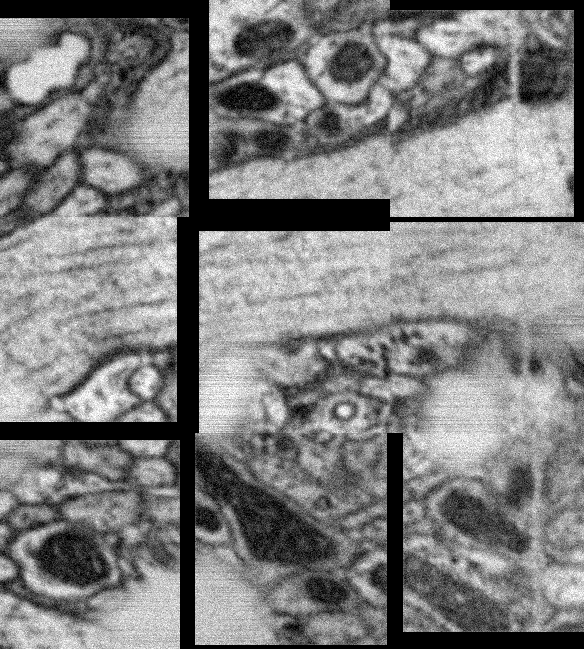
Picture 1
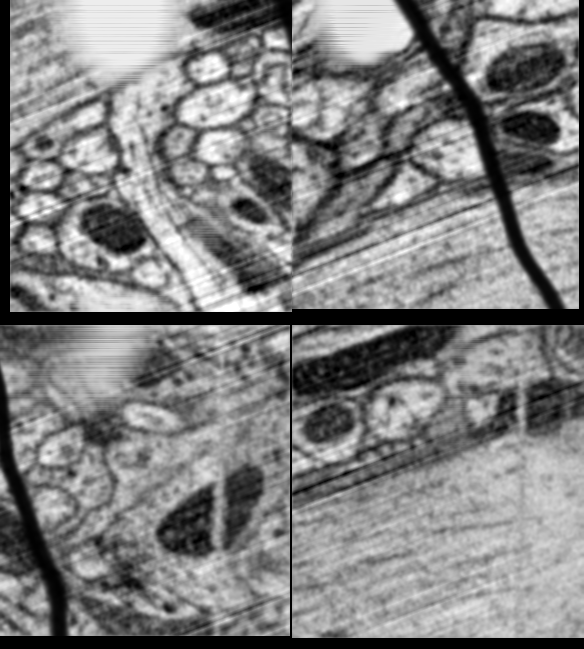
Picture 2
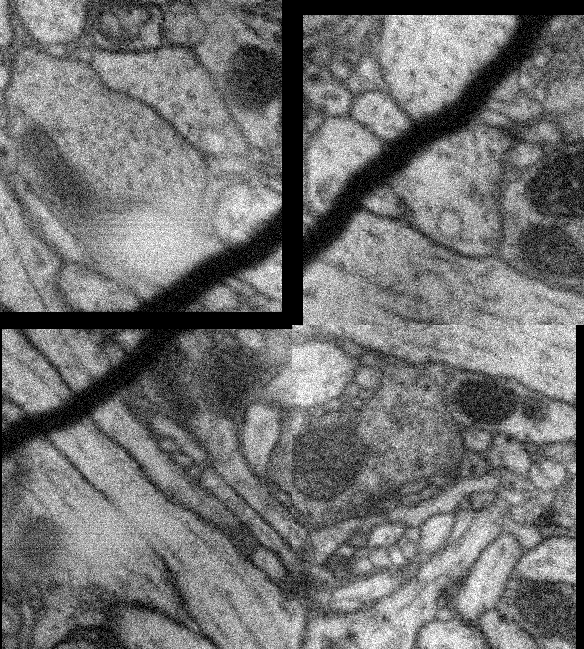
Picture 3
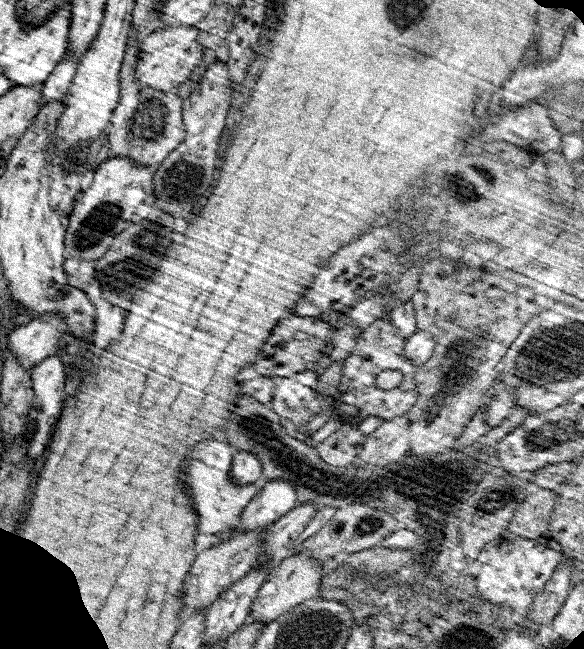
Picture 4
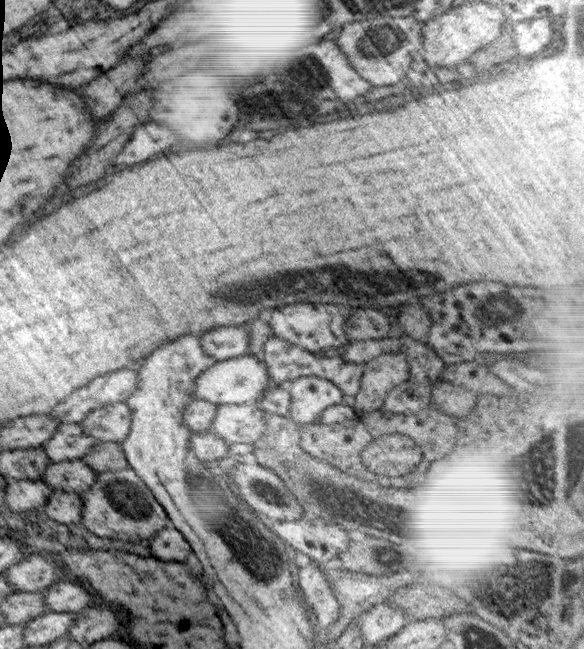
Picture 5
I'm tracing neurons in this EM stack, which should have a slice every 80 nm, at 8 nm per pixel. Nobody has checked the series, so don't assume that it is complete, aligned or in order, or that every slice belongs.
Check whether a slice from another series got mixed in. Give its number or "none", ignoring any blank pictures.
3

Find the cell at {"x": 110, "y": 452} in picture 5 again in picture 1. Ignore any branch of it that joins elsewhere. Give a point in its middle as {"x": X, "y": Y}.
{"x": 24, "y": 516}

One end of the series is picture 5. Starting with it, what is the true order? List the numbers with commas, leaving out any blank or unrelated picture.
5, 2, 1, 4

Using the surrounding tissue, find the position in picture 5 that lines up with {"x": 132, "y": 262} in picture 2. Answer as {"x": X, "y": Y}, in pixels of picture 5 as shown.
{"x": 147, "y": 535}

